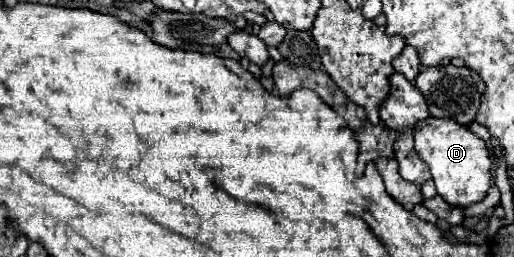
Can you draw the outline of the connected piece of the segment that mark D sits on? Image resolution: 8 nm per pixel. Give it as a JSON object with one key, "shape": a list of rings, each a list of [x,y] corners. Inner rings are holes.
{"shape":[[[432,116],[420,120],[414,126],[414,138],[418,156],[430,166],[436,190],[448,204],[466,208],[480,202],[486,196],[492,184],[492,174],[490,174],[492,162],[484,140],[480,140],[476,134],[472,134],[466,126],[458,124],[456,120],[442,120]]]}

